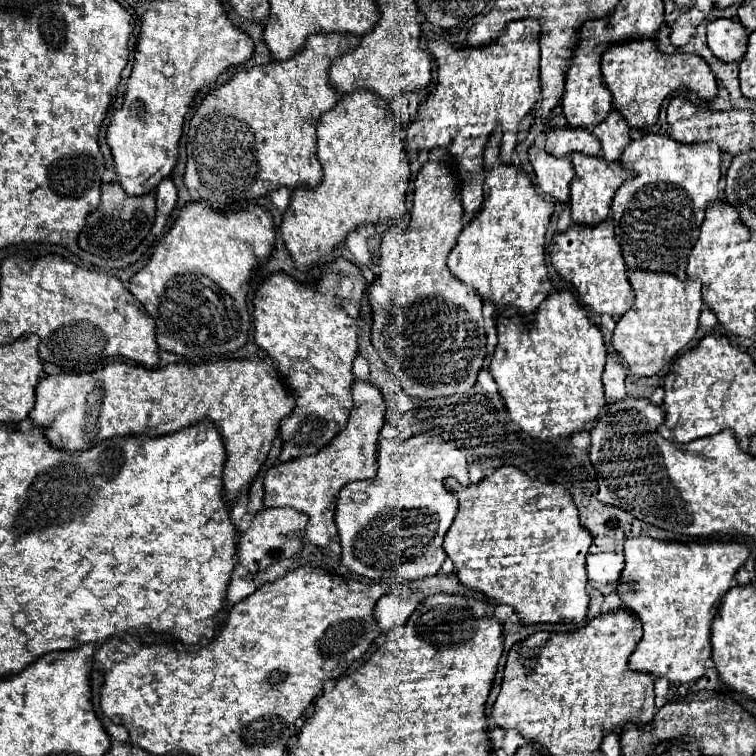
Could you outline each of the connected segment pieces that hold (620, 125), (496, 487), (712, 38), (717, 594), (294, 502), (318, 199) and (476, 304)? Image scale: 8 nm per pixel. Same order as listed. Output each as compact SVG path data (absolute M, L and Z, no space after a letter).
M612 111L602 123L598 123L592 129L592 133L602 143L602 153L604 153L602 157L608 163L618 161L622 151L630 143L630 127L628 127L626 119L618 111Z
M506 465L476 485L456 493L460 507L446 533L444 551L452 559L456 575L468 589L514 607L520 623L582 623L588 611L584 557L592 535L582 529L572 495L554 483L530 479L526 473Z
M716 19L708 23L708 47L724 63L740 63L746 53L748 31L738 19Z
M634 537L624 543L624 569L616 583L616 593L622 599L622 607L636 613L644 627L644 639L632 653L628 667L632 671L648 673L652 679L666 677L672 685L698 681L710 663L710 623L718 611L718 605L726 591L734 585L736 571L746 563L750 555L748 545L736 541L712 541L708 545L698 543L674 543L658 541L652 537Z
M356 381L352 387L354 407L344 431L340 431L324 449L316 455L300 457L288 463L278 463L266 471L264 479L264 505L266 507L292 507L308 515L304 531L304 543L326 547L336 537L334 509L340 489L358 479L374 479L376 475L376 449L378 433L384 425L384 399L382 393L364 381Z
M354 91L338 99L336 107L324 113L318 119L318 161L324 169L322 183L314 189L294 189L290 207L284 213L280 231L290 251L292 261L300 271L308 271L308 253L316 251L334 251L342 245L348 233L362 225L378 225L384 221L398 219L406 211L406 187L410 181L410 165L406 159L406 151L398 137L400 117L392 113L390 103L372 91Z
M432 151L426 165L414 179L414 205L406 231L388 229L382 235L380 275L368 287L372 307L372 345L396 377L398 385L412 399L436 399L462 395L472 389L476 375L486 357L486 333L482 319L482 299L474 287L462 285L446 267L446 257L454 249L462 233L462 203L458 195L458 179L450 159L442 151Z

